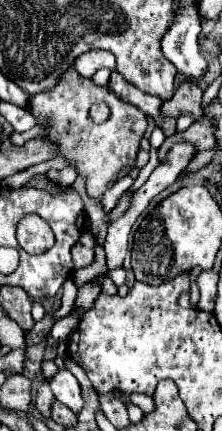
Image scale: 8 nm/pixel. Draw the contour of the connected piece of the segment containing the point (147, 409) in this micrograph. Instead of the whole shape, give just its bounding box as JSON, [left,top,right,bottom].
[129,395,155,415]

